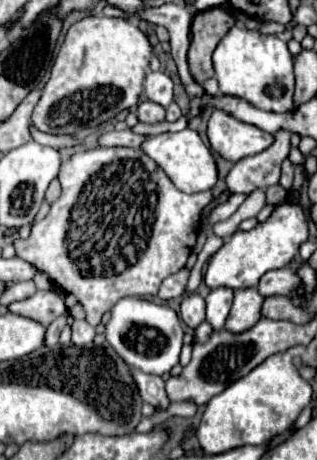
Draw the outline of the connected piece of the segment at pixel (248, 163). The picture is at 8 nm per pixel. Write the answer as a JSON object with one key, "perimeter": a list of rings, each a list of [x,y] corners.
{"perimeter":[[[278,129],[272,133],[274,143],[254,157],[246,157],[234,163],[232,171],[226,177],[226,185],[230,193],[252,193],[254,189],[278,185],[280,179],[280,165],[288,157],[290,151],[290,137],[288,129]]]}

